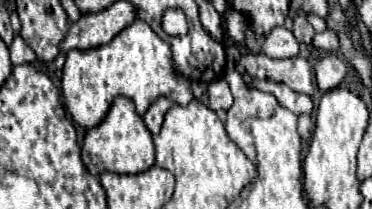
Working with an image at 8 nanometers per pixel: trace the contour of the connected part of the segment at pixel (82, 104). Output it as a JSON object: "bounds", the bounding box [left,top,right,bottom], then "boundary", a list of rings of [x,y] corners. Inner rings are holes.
{"bounds":[62,19,194,129],"boundary":[[[136,19],[106,45],[86,51],[70,49],[66,53],[62,69],[62,100],[67,113],[78,125],[84,129],[96,127],[106,117],[114,97],[118,95],[132,99],[138,115],[144,115],[158,97],[168,97],[182,107],[194,99],[188,77],[176,73],[172,65],[170,45],[162,41],[146,21]]]}

